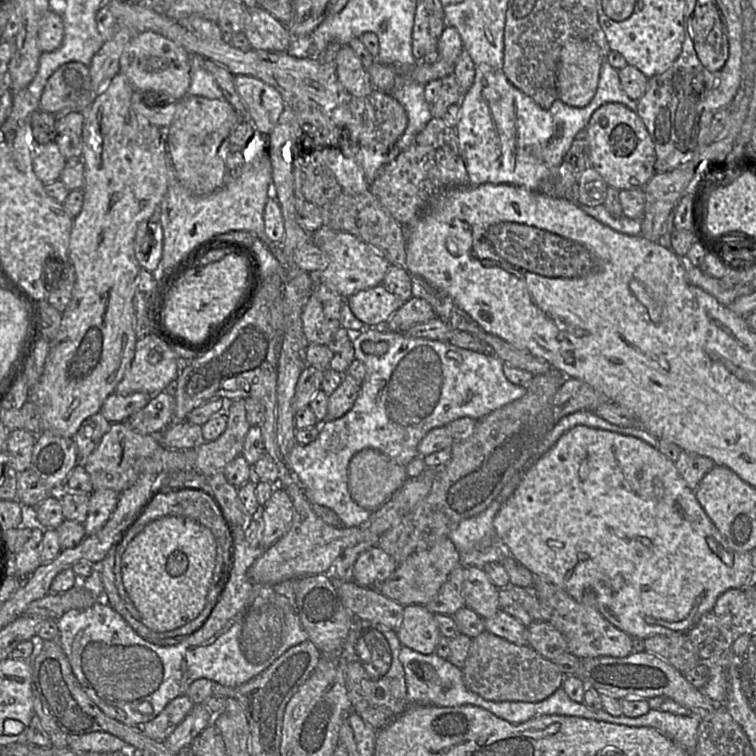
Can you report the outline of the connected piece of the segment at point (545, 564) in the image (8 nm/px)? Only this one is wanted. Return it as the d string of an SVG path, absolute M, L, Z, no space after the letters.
M577 425L564 433L551 449L526 468L515 491L501 505L493 525L506 552L524 565L533 576L540 576L553 583L578 602L595 606L616 628L631 637L644 640L656 634L687 634L701 616L713 608L723 592L732 588L741 589L755 569L752 566L751 551L738 552L726 542L697 501L694 491L664 454L633 436L583 425Z

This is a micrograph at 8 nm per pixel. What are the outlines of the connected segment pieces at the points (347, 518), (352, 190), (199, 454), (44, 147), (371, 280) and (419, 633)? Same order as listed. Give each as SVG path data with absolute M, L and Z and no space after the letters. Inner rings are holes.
M346 300L341 308L340 322L349 332L355 359L366 367L359 395L353 407L342 417L321 423L315 441L307 445L295 443L285 461L304 488L307 497L319 505L332 509L342 521L343 527L348 528L366 522L372 514L352 499L348 489L348 466L356 453L366 448L376 449L406 467L412 459L419 456L417 446L430 430L445 427L463 417L479 420L523 397L527 389L511 383L506 378L503 372L504 363L493 354L460 348L448 341L410 337L403 332L392 332L382 326L367 326L355 317ZM364 342L386 342L388 350L382 356L367 354L362 349Z
M323 149L322 164L334 173L342 192L357 195L370 189L361 166L355 160L345 157L339 149Z
M244 400L229 402L226 407L227 426L224 432L214 441L200 441L195 446L196 458L192 470L197 473L223 470L235 457L242 454L244 440L251 425L246 418Z
M54 141L46 144L34 142L32 165L34 173L44 185L60 178L66 160Z
M344 231L336 232L333 238L319 248L327 255L328 265L315 278L344 299L348 299L360 290L382 284L386 271L391 265L373 247Z
M422 605L404 606L396 634L402 646L424 655L435 653L441 636L435 614Z

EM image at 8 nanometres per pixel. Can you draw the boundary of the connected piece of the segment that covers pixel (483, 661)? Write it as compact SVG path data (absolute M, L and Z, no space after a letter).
M484 631L472 639L462 667L466 688L494 702L540 702L562 687L565 674L552 661L542 657L528 645L516 645Z

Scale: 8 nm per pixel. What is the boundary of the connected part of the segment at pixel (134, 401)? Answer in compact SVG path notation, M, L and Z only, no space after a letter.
M135 392L128 395L110 394L104 401L100 411L110 423L126 421L132 414L144 408L152 395Z

